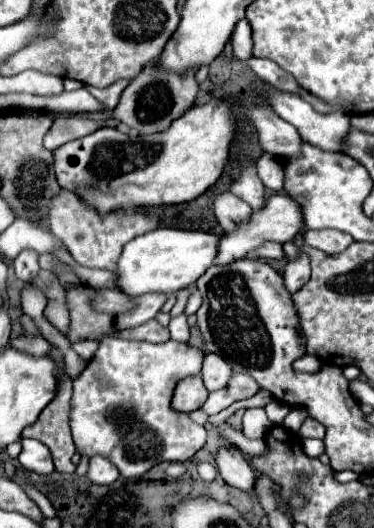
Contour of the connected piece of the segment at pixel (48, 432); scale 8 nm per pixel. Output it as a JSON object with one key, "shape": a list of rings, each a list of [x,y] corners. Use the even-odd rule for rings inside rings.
{"shape":[[[59,373],[59,393],[51,405],[43,409],[39,419],[23,429],[21,437],[31,437],[49,447],[53,455],[55,469],[59,473],[73,473],[75,465],[71,457],[75,445],[69,429],[69,401],[71,401],[71,379],[65,373]]]}

